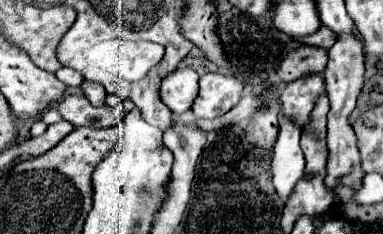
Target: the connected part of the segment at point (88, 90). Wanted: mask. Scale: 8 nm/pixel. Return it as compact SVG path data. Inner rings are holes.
M85 80L85 82L81 84L81 90L83 90L85 98L91 103L97 103L97 106L104 105L107 92L105 92L105 88L101 88L101 84L93 84L93 82L87 82L87 80Z

